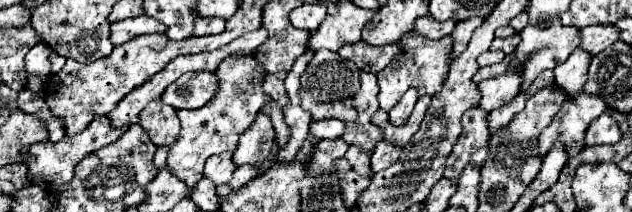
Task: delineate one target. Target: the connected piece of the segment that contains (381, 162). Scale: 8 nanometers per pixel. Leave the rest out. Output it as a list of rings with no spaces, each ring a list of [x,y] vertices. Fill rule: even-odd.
[[[380,140],[374,148],[374,154],[372,154],[372,172],[376,174],[376,172],[388,168],[390,164],[394,164],[398,160],[400,152],[402,152],[400,146],[396,146],[388,140]]]

